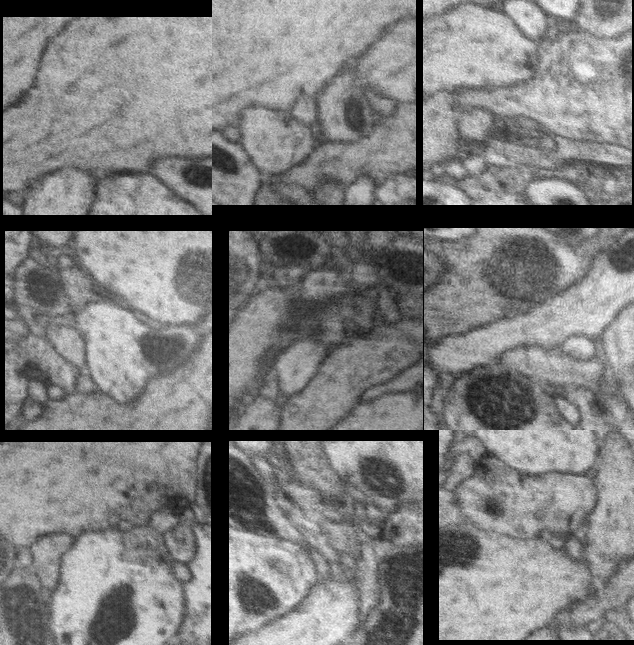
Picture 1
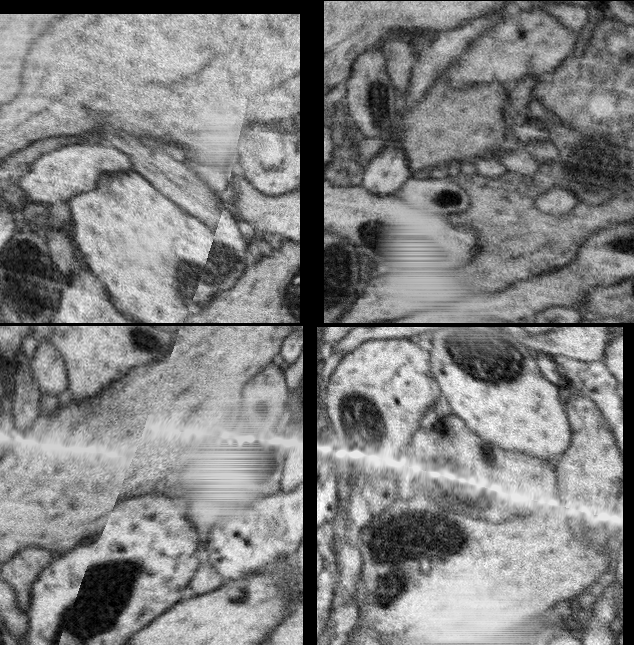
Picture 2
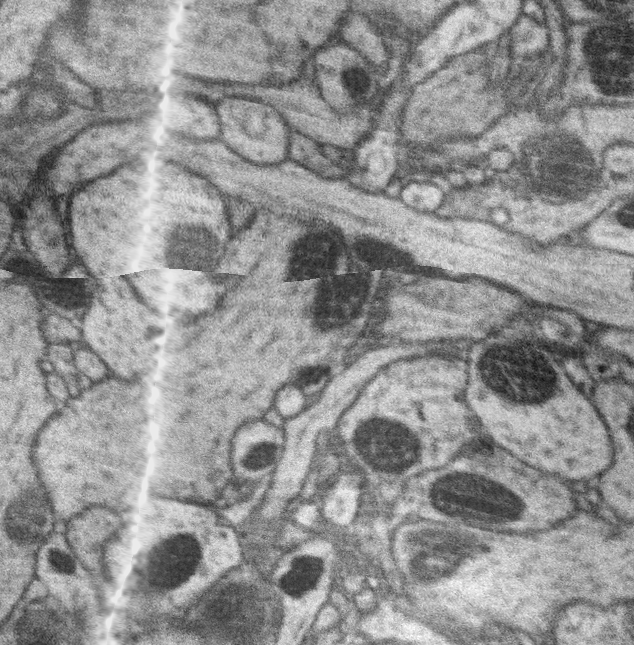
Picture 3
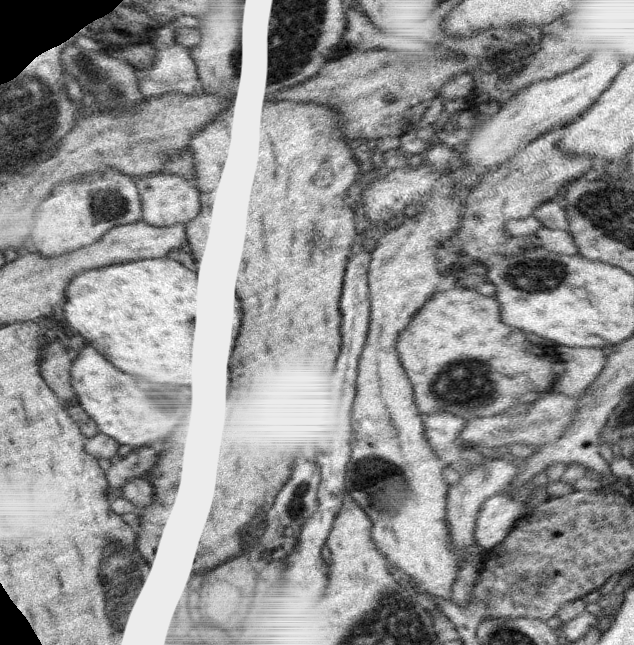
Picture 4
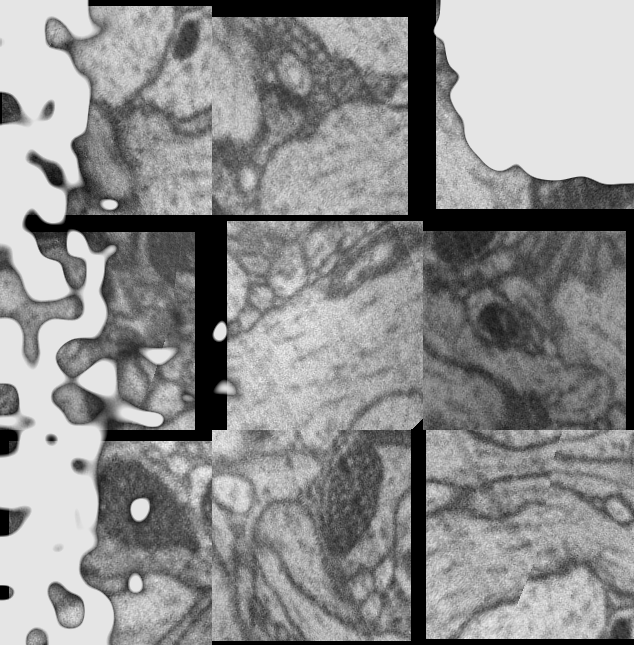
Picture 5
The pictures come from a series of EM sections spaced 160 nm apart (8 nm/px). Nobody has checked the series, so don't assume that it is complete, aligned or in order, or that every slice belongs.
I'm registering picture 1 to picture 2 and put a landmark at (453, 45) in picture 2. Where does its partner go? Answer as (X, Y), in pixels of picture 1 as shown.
(428, 43)

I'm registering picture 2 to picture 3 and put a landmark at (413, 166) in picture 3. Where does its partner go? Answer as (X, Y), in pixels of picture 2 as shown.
(437, 158)

